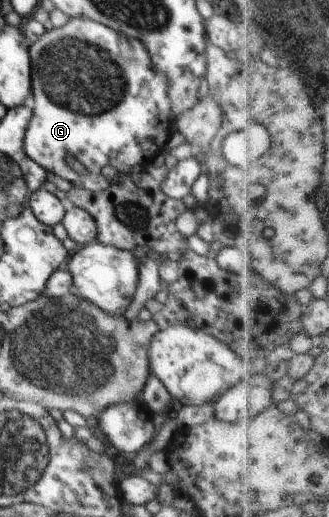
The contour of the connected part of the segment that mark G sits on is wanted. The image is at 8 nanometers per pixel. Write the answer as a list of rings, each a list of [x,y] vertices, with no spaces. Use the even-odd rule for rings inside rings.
[[[70,17],[63,27],[45,31],[30,45],[32,78],[30,106],[32,108],[25,139],[25,153],[49,175],[70,181],[76,188],[98,192],[108,184],[101,169],[112,165],[119,174],[129,173],[136,165],[154,163],[165,152],[173,124],[168,81],[153,69],[151,56],[137,39],[113,31],[110,27],[85,19]],[[67,157],[75,157],[87,171],[77,173],[67,165]]]

